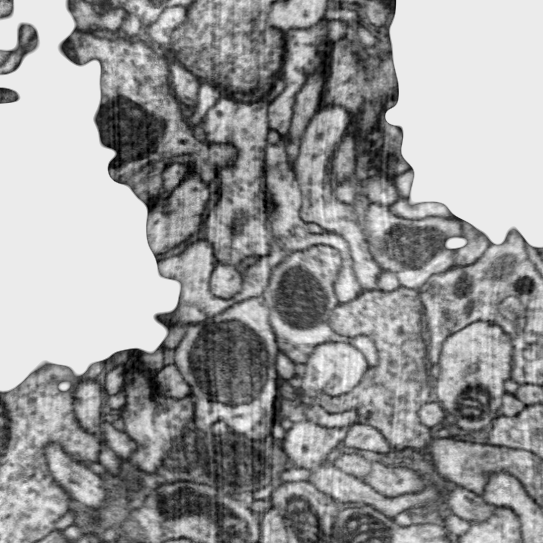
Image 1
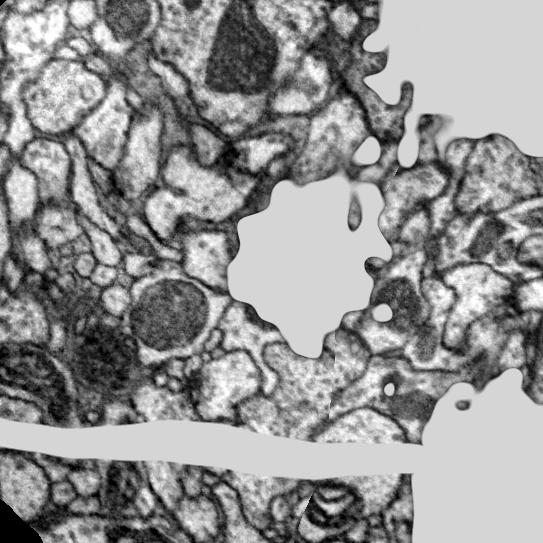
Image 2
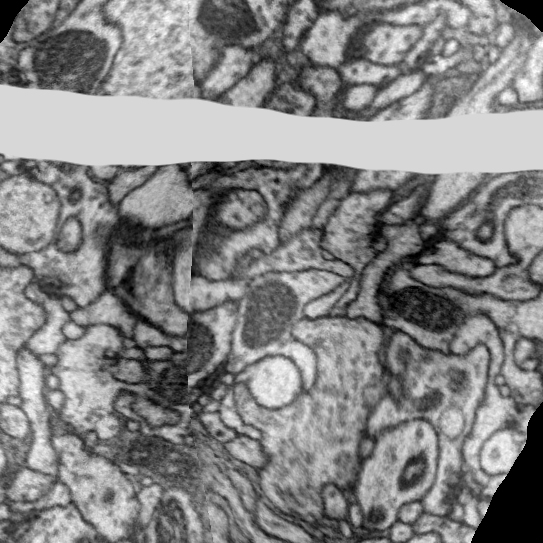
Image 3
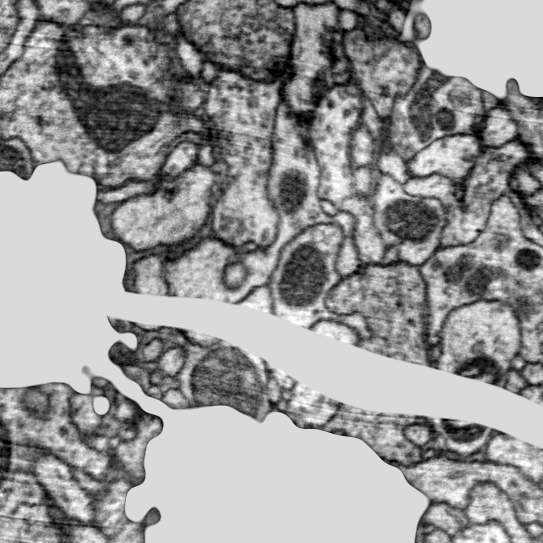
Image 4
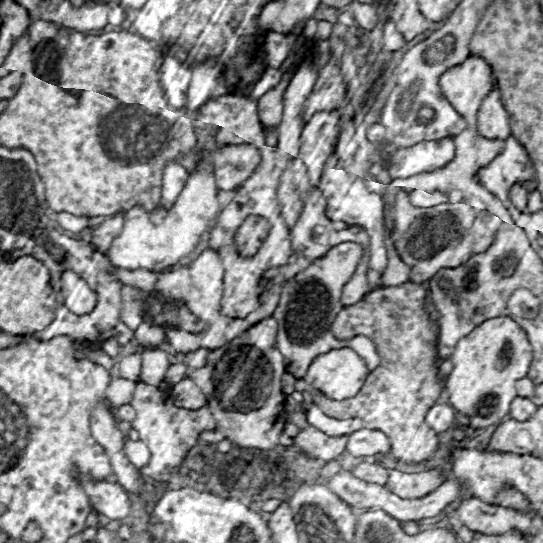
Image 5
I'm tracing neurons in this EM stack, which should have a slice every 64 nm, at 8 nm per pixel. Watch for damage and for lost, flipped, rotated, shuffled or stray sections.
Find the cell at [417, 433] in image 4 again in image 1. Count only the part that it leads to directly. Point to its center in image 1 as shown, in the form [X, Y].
[432, 415]

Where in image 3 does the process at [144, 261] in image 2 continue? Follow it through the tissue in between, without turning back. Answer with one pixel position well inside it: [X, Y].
[158, 354]

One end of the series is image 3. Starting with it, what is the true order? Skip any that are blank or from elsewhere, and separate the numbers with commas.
3, 5, 1, 4, 2

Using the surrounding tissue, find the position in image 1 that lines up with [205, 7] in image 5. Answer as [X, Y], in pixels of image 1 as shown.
[213, 18]

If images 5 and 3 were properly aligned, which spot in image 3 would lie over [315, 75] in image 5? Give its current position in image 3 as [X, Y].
[419, 87]

